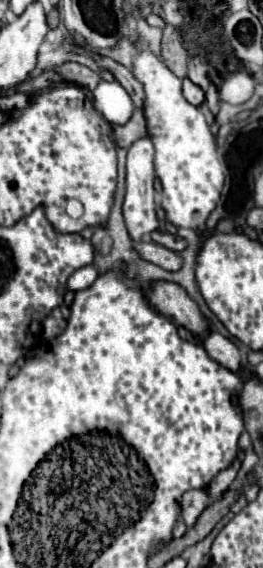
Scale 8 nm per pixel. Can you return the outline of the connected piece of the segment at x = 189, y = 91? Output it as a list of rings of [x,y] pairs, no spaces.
[[[188,77],[184,79],[184,87],[182,87],[182,93],[184,93],[184,97],[186,97],[186,101],[188,103],[192,103],[192,105],[200,105],[202,101],[204,101],[204,91],[198,87],[198,85],[194,85]]]

